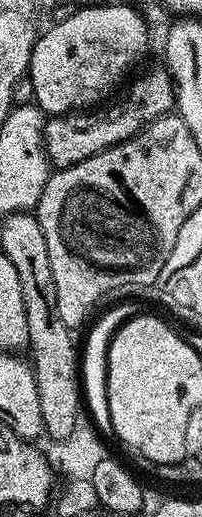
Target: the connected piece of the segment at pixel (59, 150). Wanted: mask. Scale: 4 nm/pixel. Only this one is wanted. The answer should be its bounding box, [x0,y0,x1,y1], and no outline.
[44,67,176,169]

